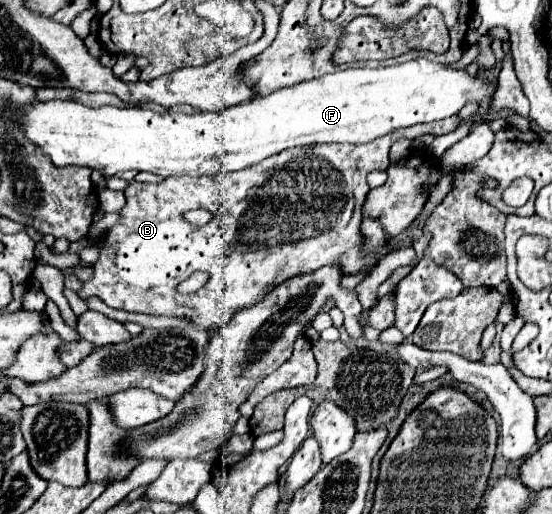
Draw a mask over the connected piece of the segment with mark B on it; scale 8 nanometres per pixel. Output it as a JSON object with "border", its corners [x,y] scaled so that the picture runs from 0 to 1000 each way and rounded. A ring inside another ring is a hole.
{"border":[[[806,232],[777,243],[723,251],[661,282],[574,278],[560,286],[516,290],[505,302],[484,305],[480,313],[426,337],[393,337],[375,344],[306,344],[288,360],[237,352],[226,368],[230,395],[216,411],[219,426],[187,461],[187,481],[179,504],[168,516],[168,535],[150,551],[139,574],[150,586],[161,578],[179,578],[205,601],[335,617],[357,628],[364,640],[400,640],[400,632],[415,632],[429,601],[466,593],[466,586],[476,586],[495,558],[509,554],[509,547],[520,547],[524,539],[567,531],[589,516],[607,512],[618,519],[621,535],[650,535],[654,527],[668,531],[687,512],[687,504],[719,484],[712,477],[694,477],[687,488],[658,492],[654,484],[661,457],[654,453],[654,442],[632,442],[639,411],[643,434],[654,434],[650,407],[665,383],[661,344],[668,340],[668,329],[705,325],[705,286],[719,270],[752,270],[766,259],[810,259],[824,247],[832,247],[832,232]],[[342,407],[379,407],[386,426],[371,442],[353,442],[332,426],[332,414]],[[353,527],[375,527],[379,547],[353,570],[324,570],[321,554]]]}

